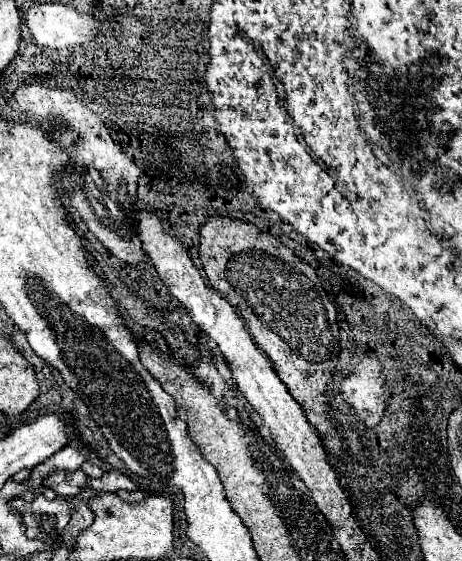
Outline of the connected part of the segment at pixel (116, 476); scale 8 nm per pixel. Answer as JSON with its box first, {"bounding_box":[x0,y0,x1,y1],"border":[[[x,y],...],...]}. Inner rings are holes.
{"bounding_box":[89,469,137,493],"border":[[[115,469],[105,473],[101,479],[89,479],[89,487],[99,489],[99,491],[109,491],[109,493],[117,493],[119,489],[137,491],[137,485],[127,475],[123,475],[121,471],[115,471]]]}

